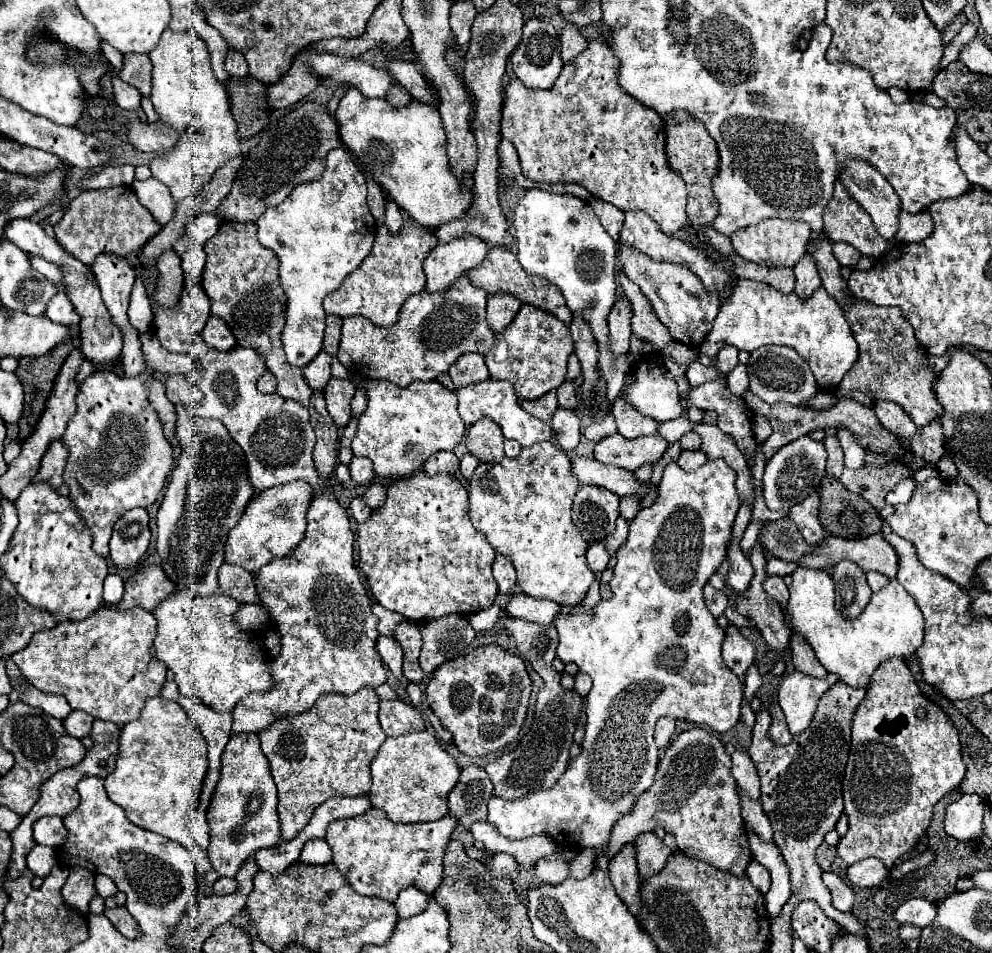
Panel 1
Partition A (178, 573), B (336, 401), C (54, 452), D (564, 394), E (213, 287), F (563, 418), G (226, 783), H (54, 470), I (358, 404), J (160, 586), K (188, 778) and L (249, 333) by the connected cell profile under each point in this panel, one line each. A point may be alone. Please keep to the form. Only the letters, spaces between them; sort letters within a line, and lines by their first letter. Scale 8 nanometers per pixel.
A
B
C H
D
E L
F
G
I
J
K

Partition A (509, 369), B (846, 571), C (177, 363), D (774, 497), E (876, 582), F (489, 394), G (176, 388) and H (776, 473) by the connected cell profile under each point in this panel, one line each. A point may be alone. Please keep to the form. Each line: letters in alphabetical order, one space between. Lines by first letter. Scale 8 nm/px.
A
B
C
D H
E
F
G

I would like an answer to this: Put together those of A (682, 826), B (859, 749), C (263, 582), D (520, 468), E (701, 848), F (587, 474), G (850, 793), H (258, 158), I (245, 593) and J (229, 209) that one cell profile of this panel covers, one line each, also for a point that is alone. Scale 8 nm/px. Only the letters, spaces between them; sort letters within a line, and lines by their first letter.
A E
B G
C
D
F
H J
I

